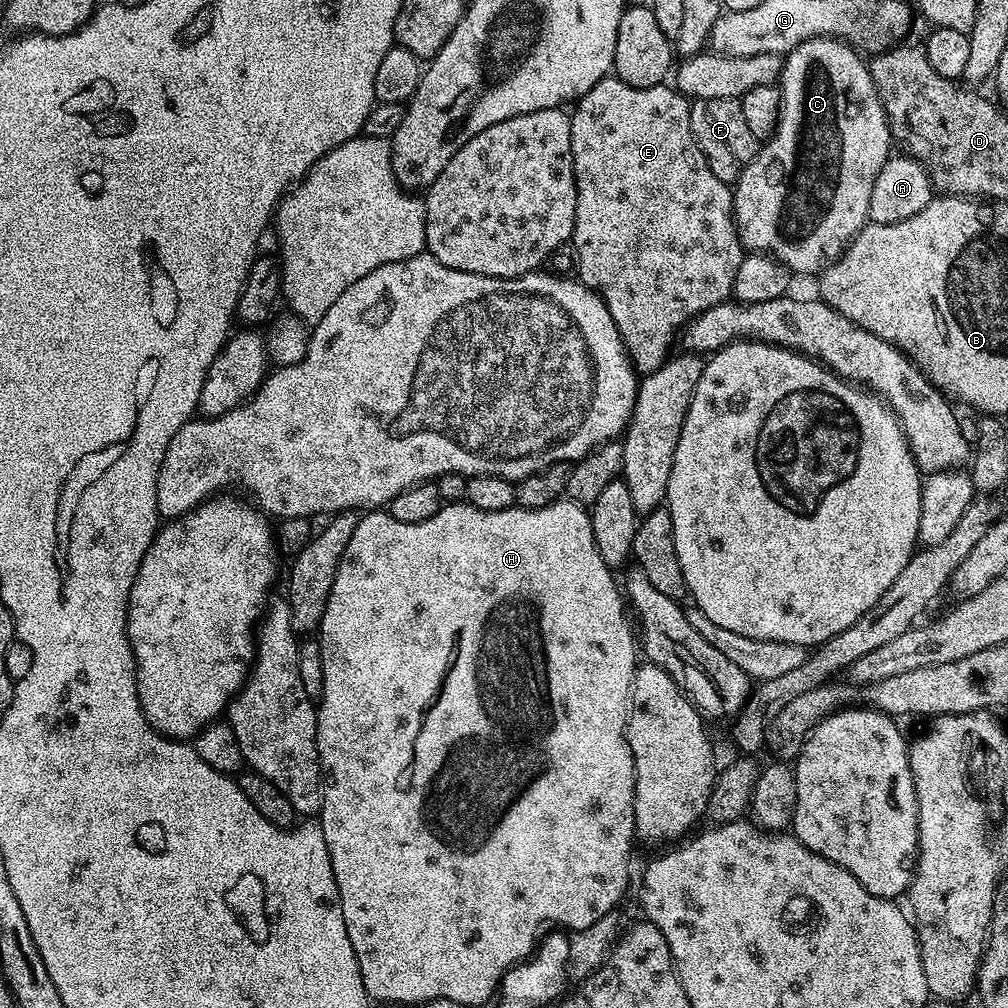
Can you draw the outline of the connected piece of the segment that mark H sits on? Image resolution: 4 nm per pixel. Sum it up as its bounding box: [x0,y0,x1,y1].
[316,498,638,1006]

